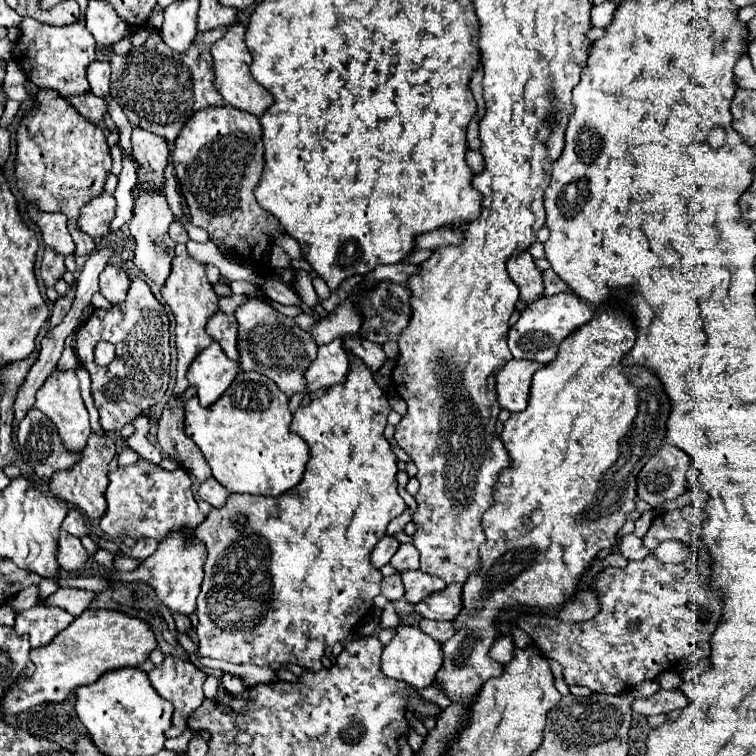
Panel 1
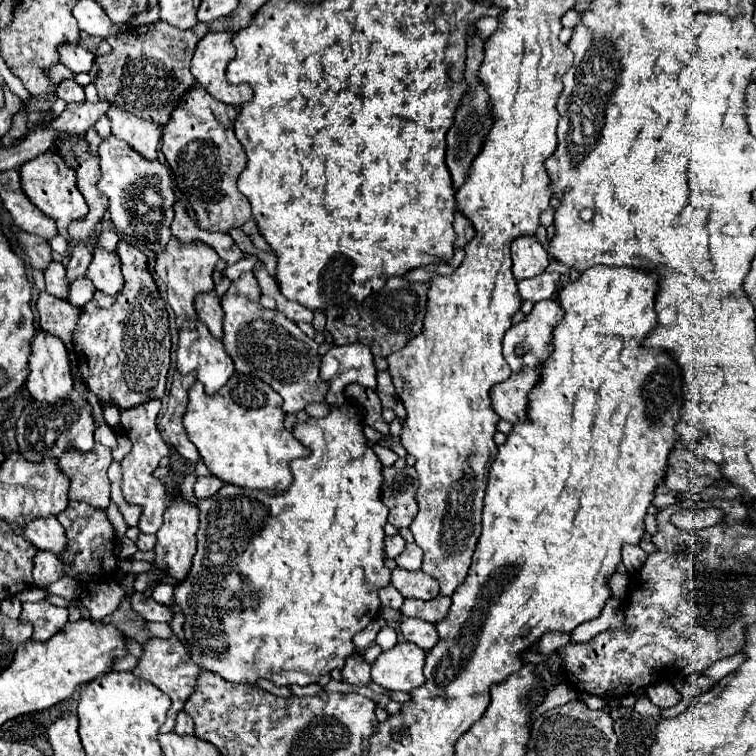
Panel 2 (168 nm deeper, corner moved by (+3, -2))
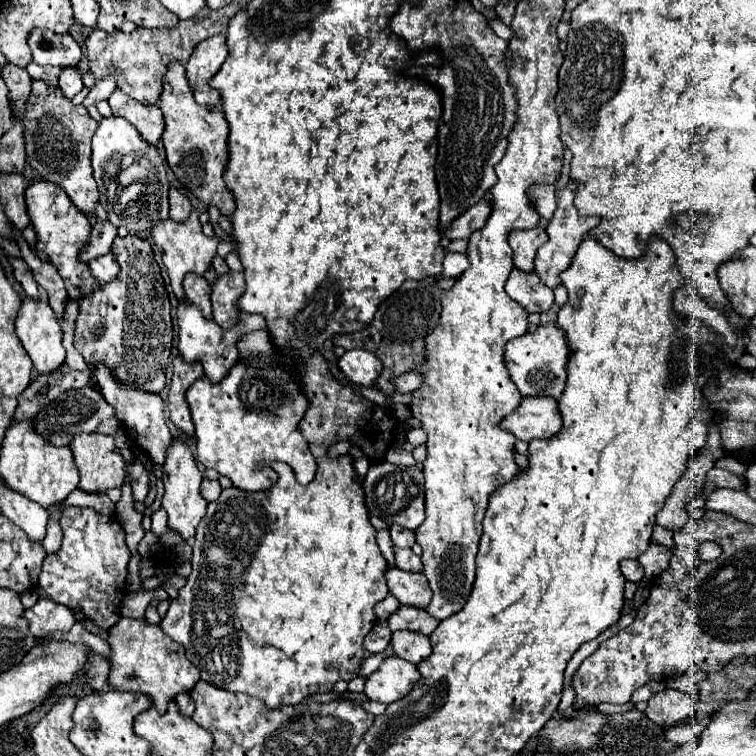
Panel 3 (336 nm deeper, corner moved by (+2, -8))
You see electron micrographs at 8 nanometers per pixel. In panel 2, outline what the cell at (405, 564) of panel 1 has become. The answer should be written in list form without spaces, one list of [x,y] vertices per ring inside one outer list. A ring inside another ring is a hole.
[[[407,544],[405,550],[395,560],[397,560],[397,566],[399,568],[419,570],[421,568],[421,560],[423,560],[423,552],[415,544]]]

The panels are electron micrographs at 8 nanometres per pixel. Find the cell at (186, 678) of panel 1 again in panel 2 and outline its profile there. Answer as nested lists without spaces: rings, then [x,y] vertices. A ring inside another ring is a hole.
[[[173,634],[171,638],[151,638],[147,644],[143,644],[143,654],[137,662],[137,666],[133,668],[133,674],[141,680],[151,682],[153,686],[157,686],[159,690],[163,690],[169,698],[171,698],[171,708],[167,710],[167,720],[161,726],[161,732],[169,732],[175,728],[175,718],[177,712],[183,710],[185,700],[189,698],[189,694],[193,692],[193,686],[197,682],[197,674],[199,674],[199,666],[191,662],[189,652],[185,648],[185,644]]]

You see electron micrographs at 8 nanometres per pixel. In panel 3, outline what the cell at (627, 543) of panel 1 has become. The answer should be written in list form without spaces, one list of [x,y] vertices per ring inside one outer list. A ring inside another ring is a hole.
[[[622,560],[620,570],[622,570],[622,574],[626,576],[626,580],[640,582],[640,580],[644,578],[644,568],[640,566],[638,560]]]

